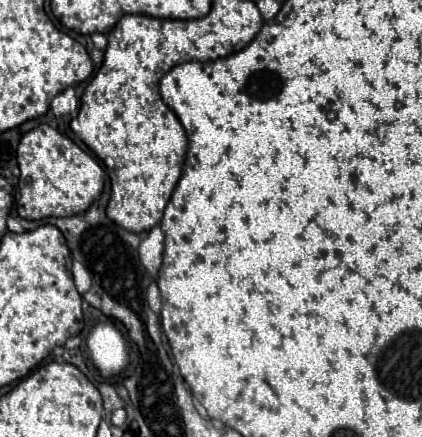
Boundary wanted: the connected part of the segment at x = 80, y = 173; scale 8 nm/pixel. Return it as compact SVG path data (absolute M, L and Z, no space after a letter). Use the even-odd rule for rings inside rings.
M48 123L38 125L20 139L16 157L22 171L18 183L18 215L22 219L76 215L86 211L104 189L104 169L98 165L98 161Z

